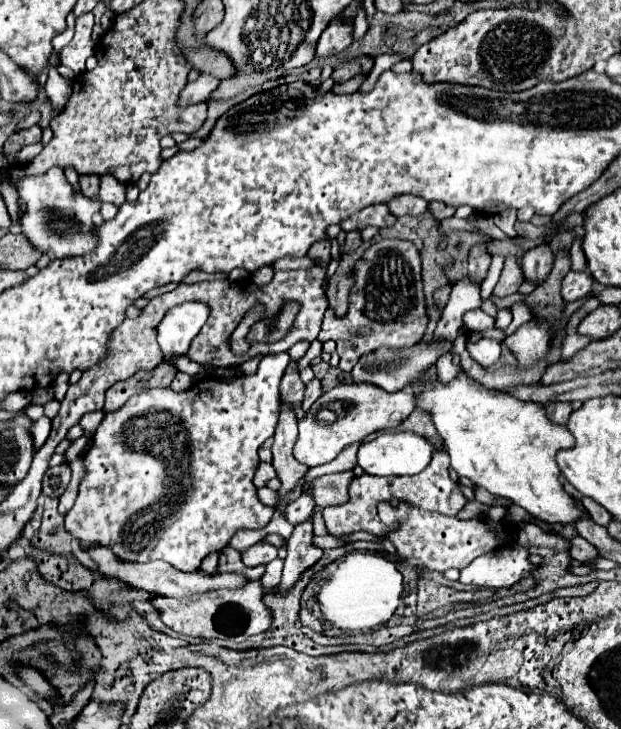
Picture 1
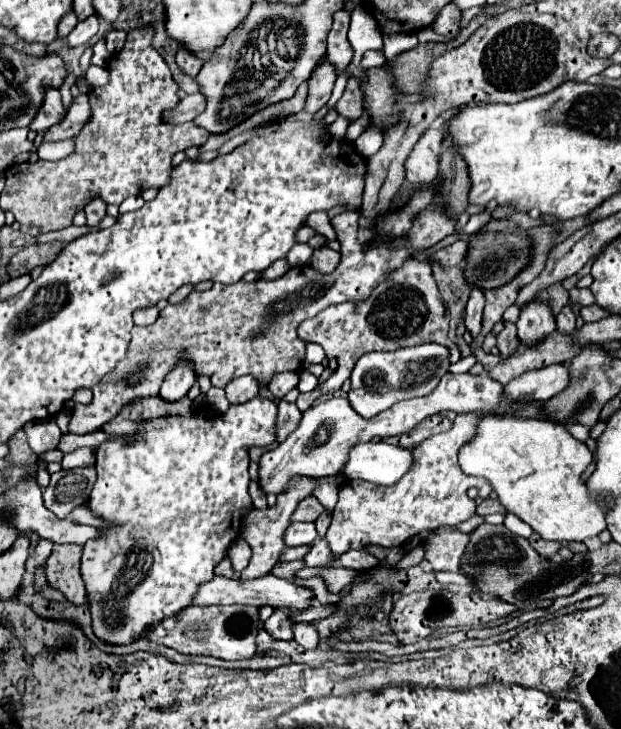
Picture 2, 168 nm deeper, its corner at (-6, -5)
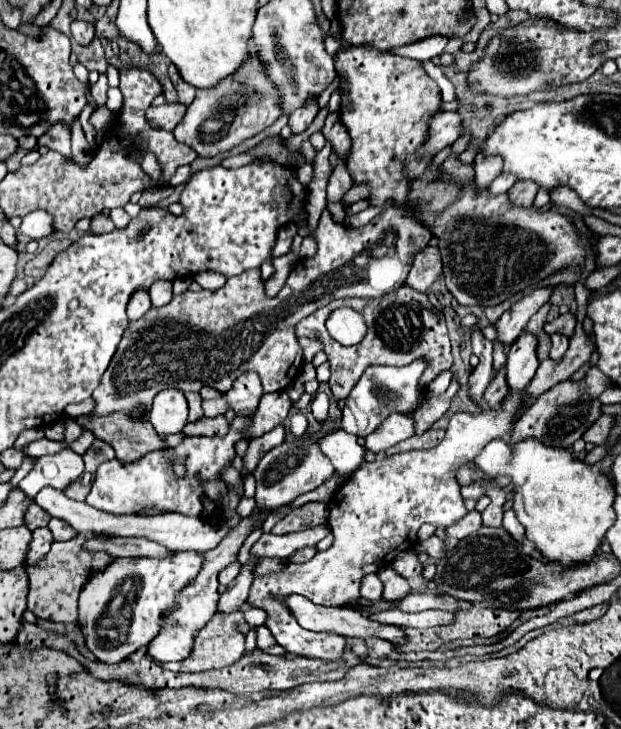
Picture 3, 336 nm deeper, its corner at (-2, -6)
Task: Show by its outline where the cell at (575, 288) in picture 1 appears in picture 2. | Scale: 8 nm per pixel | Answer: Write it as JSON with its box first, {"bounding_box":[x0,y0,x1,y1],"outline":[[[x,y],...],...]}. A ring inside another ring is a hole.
{"bounding_box":[556,301,576,333],"outline":[[[568,301],[564,305],[564,309],[558,313],[556,321],[558,321],[556,329],[562,329],[562,333],[570,333],[570,329],[576,329],[576,315],[574,315],[574,303],[572,301]]]}

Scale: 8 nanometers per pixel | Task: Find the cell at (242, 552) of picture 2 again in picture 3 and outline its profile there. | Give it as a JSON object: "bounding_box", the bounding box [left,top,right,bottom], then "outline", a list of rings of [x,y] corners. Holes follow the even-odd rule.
{"bounding_box":[218,560,240,586],"outline":[[[236,560],[236,562],[228,564],[224,570],[220,570],[220,574],[218,574],[218,582],[220,582],[222,586],[228,586],[228,584],[238,576],[238,572],[240,572],[240,562]]]}

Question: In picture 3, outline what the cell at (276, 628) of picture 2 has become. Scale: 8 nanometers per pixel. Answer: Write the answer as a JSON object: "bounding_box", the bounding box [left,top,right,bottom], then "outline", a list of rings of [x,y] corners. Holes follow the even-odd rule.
{"bounding_box":[256,626,282,656],"outline":[[[264,626],[256,628],[256,648],[266,654],[274,654],[274,656],[282,654],[282,648],[274,642],[274,636],[264,630]]]}

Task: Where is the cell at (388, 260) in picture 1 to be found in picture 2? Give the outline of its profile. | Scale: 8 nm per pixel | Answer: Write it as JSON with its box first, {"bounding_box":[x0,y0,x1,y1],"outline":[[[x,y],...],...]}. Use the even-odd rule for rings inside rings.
{"bounding_box":[296,257,460,411],"outline":[[[412,257],[406,259],[404,265],[394,269],[388,275],[388,279],[382,281],[366,301],[342,303],[342,305],[330,307],[318,313],[318,317],[306,319],[298,327],[298,335],[302,339],[322,345],[328,357],[338,357],[338,369],[333,372],[328,381],[320,383],[310,393],[298,395],[296,399],[298,409],[306,411],[314,405],[318,397],[338,391],[342,383],[350,378],[356,359],[360,359],[370,351],[394,351],[410,345],[440,343],[440,345],[450,345],[450,361],[456,363],[460,359],[460,351],[448,339],[448,321],[450,321],[450,313],[446,311],[444,301],[438,293],[430,263],[418,261]],[[344,357],[354,357],[354,359],[344,359]]]}

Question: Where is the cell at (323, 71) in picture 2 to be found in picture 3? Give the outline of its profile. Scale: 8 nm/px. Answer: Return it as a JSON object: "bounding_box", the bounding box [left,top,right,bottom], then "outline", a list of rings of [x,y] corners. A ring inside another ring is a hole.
{"bounding_box":[288,102,318,134],"outline":[[[314,102],[314,106],[306,106],[306,110],[296,110],[296,112],[288,118],[288,126],[290,126],[292,134],[304,132],[304,130],[312,124],[312,120],[316,118],[316,114],[318,114],[318,104],[316,104],[316,102]]]}

